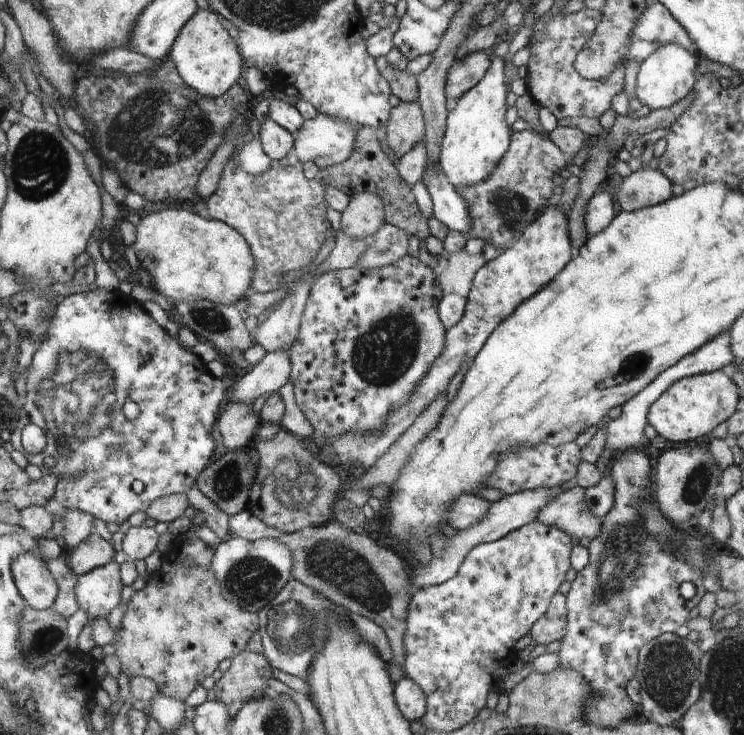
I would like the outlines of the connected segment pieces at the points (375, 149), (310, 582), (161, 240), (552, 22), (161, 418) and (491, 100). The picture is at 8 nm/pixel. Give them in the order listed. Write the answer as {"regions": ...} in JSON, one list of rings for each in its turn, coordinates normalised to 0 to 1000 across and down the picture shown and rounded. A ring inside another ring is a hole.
{"regions":[[[[495,170],[480,177],[473,210],[462,219],[430,231],[430,249],[457,259],[462,264],[499,261],[512,268],[517,276],[517,302],[543,312],[546,318],[556,318],[569,329],[578,321],[574,298],[559,278],[552,256],[538,242],[532,224],[513,205],[505,180]]],[[[444,707],[437,714],[417,714],[402,722],[384,725],[371,735],[386,740],[391,748],[394,756],[392,788],[414,796],[418,801],[430,807],[435,815],[461,826],[462,831],[481,835],[481,838],[491,838],[508,849],[524,872],[528,901],[542,903],[546,895],[546,839],[554,810],[560,804],[559,799],[552,799],[548,765],[540,762],[527,747],[512,740],[505,729],[480,725],[477,721],[466,720],[449,707]]],[[[231,283],[196,291],[184,307],[184,327],[176,340],[188,347],[191,359],[210,382],[210,392],[237,418],[245,410],[259,412],[266,407],[316,416],[317,411],[328,405],[336,386],[340,386],[343,351],[332,327],[308,305],[274,297],[250,284]]],[[[782,10],[778,16],[757,22],[754,16],[734,16],[728,23],[734,30],[734,50],[728,57],[712,59],[712,79],[708,84],[706,105],[710,125],[718,136],[739,148],[749,163],[755,161],[805,161],[813,150],[821,147],[823,133],[839,117],[839,87],[828,93],[823,102],[817,102],[805,112],[798,107],[786,107],[774,94],[773,82],[780,67],[798,46],[806,31],[808,15]]],[[[140,392],[130,395],[120,395],[112,399],[101,399],[82,411],[74,424],[74,434],[69,441],[66,453],[60,457],[54,476],[48,480],[43,498],[39,501],[36,517],[36,539],[32,544],[31,562],[28,563],[27,576],[23,577],[22,585],[16,588],[16,604],[22,612],[30,615],[42,631],[50,633],[62,646],[79,646],[82,650],[77,664],[75,680],[89,693],[108,693],[121,698],[125,703],[136,705],[142,712],[153,710],[156,713],[167,713],[169,707],[175,707],[175,702],[180,702],[183,697],[195,695],[210,680],[223,673],[237,671],[253,672],[261,659],[265,657],[266,649],[276,641],[288,615],[288,599],[285,599],[285,582],[288,574],[296,563],[296,555],[306,539],[309,525],[315,522],[315,513],[306,503],[300,513],[289,513],[280,506],[277,493],[272,486],[265,484],[253,476],[253,472],[242,468],[223,446],[219,446],[204,430],[192,420],[185,407],[165,400],[161,395],[145,396]],[[38,577],[50,577],[62,585],[65,596],[63,610],[47,619],[40,618],[32,604],[30,604],[30,588]],[[129,599],[129,631],[126,637],[121,637],[124,631],[116,629],[108,631],[99,623],[99,615],[105,615],[105,604],[126,604]],[[71,620],[77,626],[77,633],[67,638],[62,634],[62,623]]],[[[667,76],[653,101],[603,146],[590,224],[610,256],[653,245],[684,204],[683,196],[687,193],[685,171],[680,169],[680,128],[677,84]]]]}

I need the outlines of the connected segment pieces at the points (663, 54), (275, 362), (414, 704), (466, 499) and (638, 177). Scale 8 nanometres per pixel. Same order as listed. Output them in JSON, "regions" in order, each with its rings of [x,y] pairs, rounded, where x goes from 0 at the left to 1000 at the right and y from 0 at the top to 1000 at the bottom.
{"regions":[[[[901,59],[887,64],[859,88],[860,95],[858,95],[852,132],[855,146],[868,143],[876,150],[897,148],[919,135],[935,117],[938,107],[935,103],[937,76],[910,60]]],[[[387,478],[358,480],[345,497],[315,524],[315,546],[339,550],[351,536],[368,533],[392,516]]],[[[551,921],[538,925],[531,933],[531,948],[536,965],[547,978],[566,978],[573,971],[574,950],[571,940]]],[[[621,673],[606,690],[603,713],[606,722],[629,721],[638,717],[653,702],[660,683],[642,673]]],[[[862,224],[849,233],[845,239],[836,241],[827,256],[829,273],[836,287],[856,287],[872,280],[892,276],[903,267],[903,246],[891,235],[887,229],[879,231]]]]}

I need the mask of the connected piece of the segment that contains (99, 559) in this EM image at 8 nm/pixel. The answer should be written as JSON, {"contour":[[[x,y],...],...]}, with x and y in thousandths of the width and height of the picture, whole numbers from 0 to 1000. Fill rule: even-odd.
{"contour":[[[130,724],[110,736],[95,755],[94,770],[105,782],[114,782],[148,767],[156,759],[156,746]]]}

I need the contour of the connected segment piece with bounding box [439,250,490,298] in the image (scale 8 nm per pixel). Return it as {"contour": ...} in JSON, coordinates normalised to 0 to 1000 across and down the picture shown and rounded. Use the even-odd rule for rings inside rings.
{"contour":[[[618,341],[616,346],[598,346],[602,362],[590,373],[597,400],[613,399],[626,405],[630,401],[634,380],[640,369],[657,352],[657,341],[641,347]]]}

